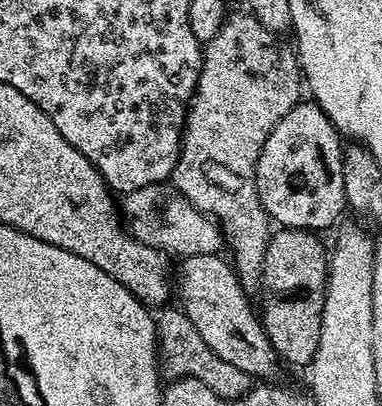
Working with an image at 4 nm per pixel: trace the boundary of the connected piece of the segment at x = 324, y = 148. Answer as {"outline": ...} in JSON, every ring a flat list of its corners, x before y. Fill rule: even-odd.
{"outline":[[311,100,297,102,293,110,286,112,286,116,282,116,278,124,274,124,270,136,266,136,266,144,262,144,262,156,258,156,258,168,256,169,258,196,269,219,277,227,290,230,324,232,327,226,334,225,335,227,341,221,339,220,340,213,346,210,343,163,342,138,336,125,315,102]]}

